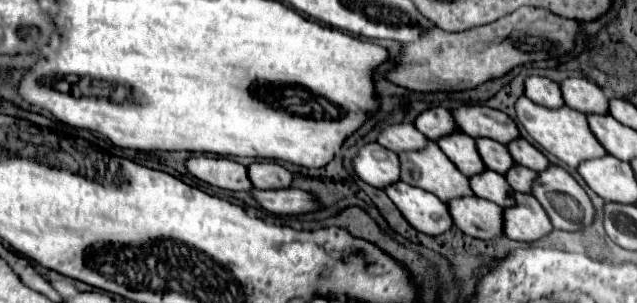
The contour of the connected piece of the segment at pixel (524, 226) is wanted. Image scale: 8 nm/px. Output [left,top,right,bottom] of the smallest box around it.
[505,195,553,243]

